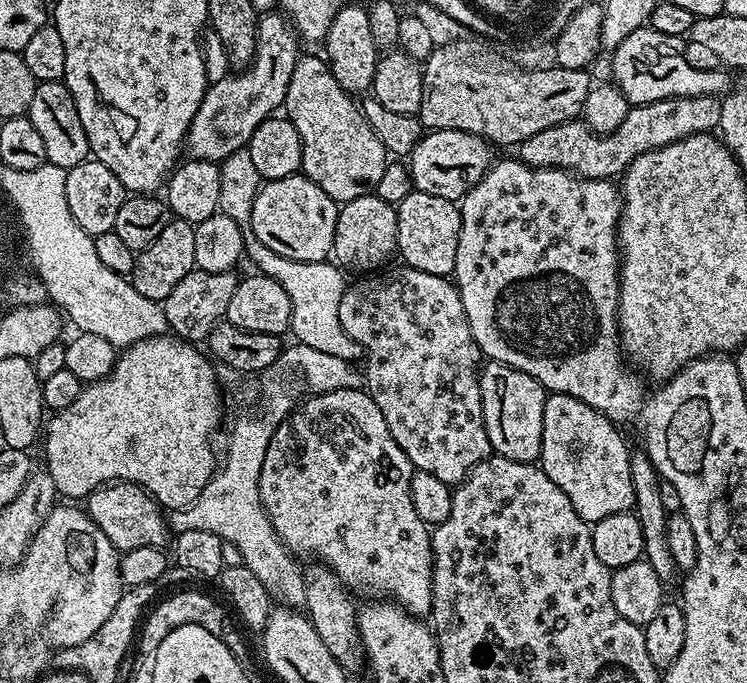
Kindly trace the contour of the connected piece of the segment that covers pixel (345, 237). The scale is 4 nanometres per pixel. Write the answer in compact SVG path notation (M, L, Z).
M368 193L362 198L354 198L350 202L341 205L338 222L335 226L335 246L333 248L333 259L347 271L356 270L358 274L368 274L381 269L383 264L391 255L394 256L397 246L397 214L395 205L386 203Z

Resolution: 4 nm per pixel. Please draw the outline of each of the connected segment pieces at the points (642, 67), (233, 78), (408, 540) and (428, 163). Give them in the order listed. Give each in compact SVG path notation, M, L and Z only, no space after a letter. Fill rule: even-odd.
M651 26L634 30L611 53L612 76L615 84L628 100L629 105L649 104L679 96L715 96L727 93L730 88L729 73L715 68L698 70L686 62L681 41L675 36L658 34Z
M279 11L265 12L256 22L256 53L247 68L213 80L204 91L198 114L190 122L186 152L194 160L224 161L228 155L247 149L254 130L284 106L286 86L302 55L301 41L288 17Z
M359 388L334 390L309 395L276 427L270 438L270 446L266 446L266 459L262 461L258 490L262 498L262 506L278 538L289 552L297 557L312 556L308 558L315 558L319 563L326 565L345 585L377 584L382 591L389 592L384 594L394 598L395 603L405 608L410 615L424 618L432 611L432 534L429 525L424 524L422 518L418 518L414 510L414 502L410 502L410 478L413 471L410 458L406 458L402 446L394 442L394 434L390 434L390 426L386 426L386 418L382 418L382 410L378 410L374 398L369 396L367 391Z
M435 130L425 131L420 137L418 146L414 146L414 150L406 157L408 172L412 176L412 187L415 191L425 192L426 194L434 194L438 198L446 198L447 200L461 201L466 193L474 186L478 186L478 182L482 182L482 178L488 173L488 169L494 163L493 145L487 140L483 140L480 136L474 134L466 134L466 130Z

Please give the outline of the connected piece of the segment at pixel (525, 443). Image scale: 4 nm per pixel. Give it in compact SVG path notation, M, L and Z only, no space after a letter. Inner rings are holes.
M488 360L480 370L482 414L486 422L486 434L497 456L505 456L514 462L536 464L542 450L542 414L548 401L546 390L530 374L514 366Z

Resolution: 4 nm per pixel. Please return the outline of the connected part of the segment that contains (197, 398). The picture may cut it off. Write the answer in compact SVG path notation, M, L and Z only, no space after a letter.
M171 334L151 336L145 340L139 340L136 344L129 344L117 355L116 364L112 367L112 373L109 376L102 380L93 380L87 386L81 387L78 398L74 398L74 402L70 402L70 406L51 413L42 432L42 445L44 444L44 460L48 463L46 473L53 479L57 493L61 497L80 496L80 498L86 498L96 488L102 488L105 484L123 482L140 485L165 510L189 508L196 501L198 494L202 494L202 490L208 484L208 479L218 467L217 453L216 456L212 453L212 435L215 434L216 427L220 424L220 415L224 412L223 406L220 405L222 385L218 379L217 369L214 367L213 361L201 349L200 353L196 348L199 347L195 343L182 340Z

